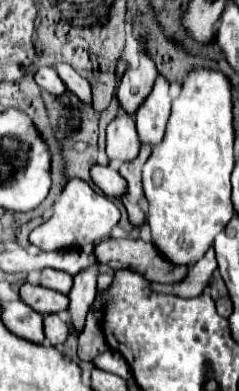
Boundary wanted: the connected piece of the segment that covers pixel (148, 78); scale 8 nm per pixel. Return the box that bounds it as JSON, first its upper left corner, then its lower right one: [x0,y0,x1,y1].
[116,44,158,116]

